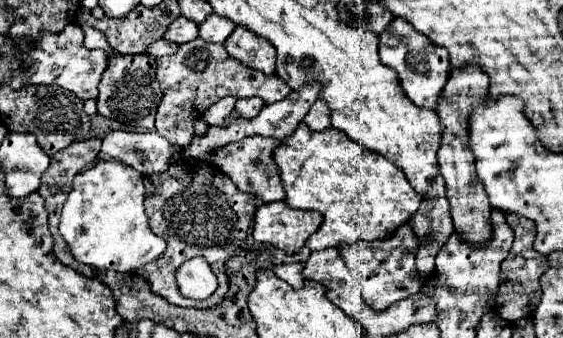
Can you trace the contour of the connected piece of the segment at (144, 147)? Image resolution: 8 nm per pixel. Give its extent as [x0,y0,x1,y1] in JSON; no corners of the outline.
[103,130,179,174]

